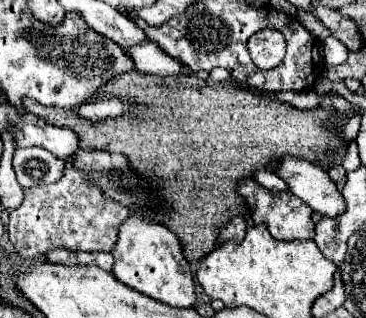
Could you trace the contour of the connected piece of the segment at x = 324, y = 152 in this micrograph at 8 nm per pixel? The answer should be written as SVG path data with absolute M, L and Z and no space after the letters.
M134 71L134 73L124 73L124 75L114 77L90 101L110 99L116 95L122 99L134 99L138 103L144 103L150 107L150 111L126 113L120 119L108 119L106 123L90 123L90 121L78 119L78 115L70 109L44 107L30 99L24 103L24 107L26 111L38 115L40 119L48 123L72 129L80 137L80 147L124 153L130 159L130 165L142 177L146 177L152 185L158 185L160 195L164 195L172 203L172 215L168 217L162 215L160 223L164 223L170 231L178 235L184 257L188 261L196 261L208 255L216 247L222 227L226 227L226 223L230 223L232 217L238 217L238 215L250 217L250 207L246 199L238 195L238 183L242 179L254 179L254 173L260 169L276 171L282 157L300 157L328 171L336 165L342 165L348 145L350 145L350 141L344 139L342 127L336 127L330 119L330 113L332 113L338 121L346 123L348 113L340 113L332 107L296 109L290 103L276 99L274 93L264 93L264 91L254 93L252 89L242 87L234 79L214 83L212 87L206 81L192 75L192 77L182 79L182 83L174 87L174 83L162 83L162 79L154 79L152 75L142 75L140 71Z

